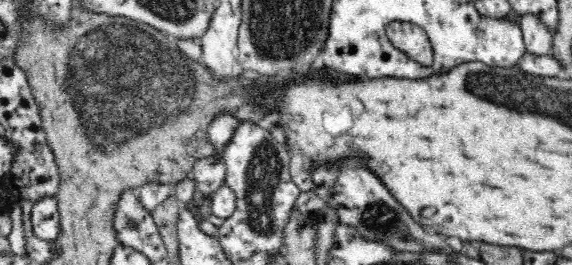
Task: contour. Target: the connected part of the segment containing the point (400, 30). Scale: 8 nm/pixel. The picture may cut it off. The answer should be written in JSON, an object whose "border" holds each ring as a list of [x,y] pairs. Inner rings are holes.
{"border":[[[393,21],[387,28],[392,44],[423,66],[433,63],[433,48],[425,30],[413,23]]]}

